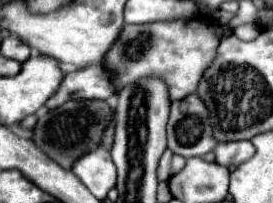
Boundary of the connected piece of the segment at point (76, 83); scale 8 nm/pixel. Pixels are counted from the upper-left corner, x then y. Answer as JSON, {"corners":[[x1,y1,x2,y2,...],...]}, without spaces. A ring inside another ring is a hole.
{"corners":[[91,65,65,75,59,91,47,101,47,109,63,105,67,99,109,99,113,95,115,89,111,87,111,75,99,65]]}

